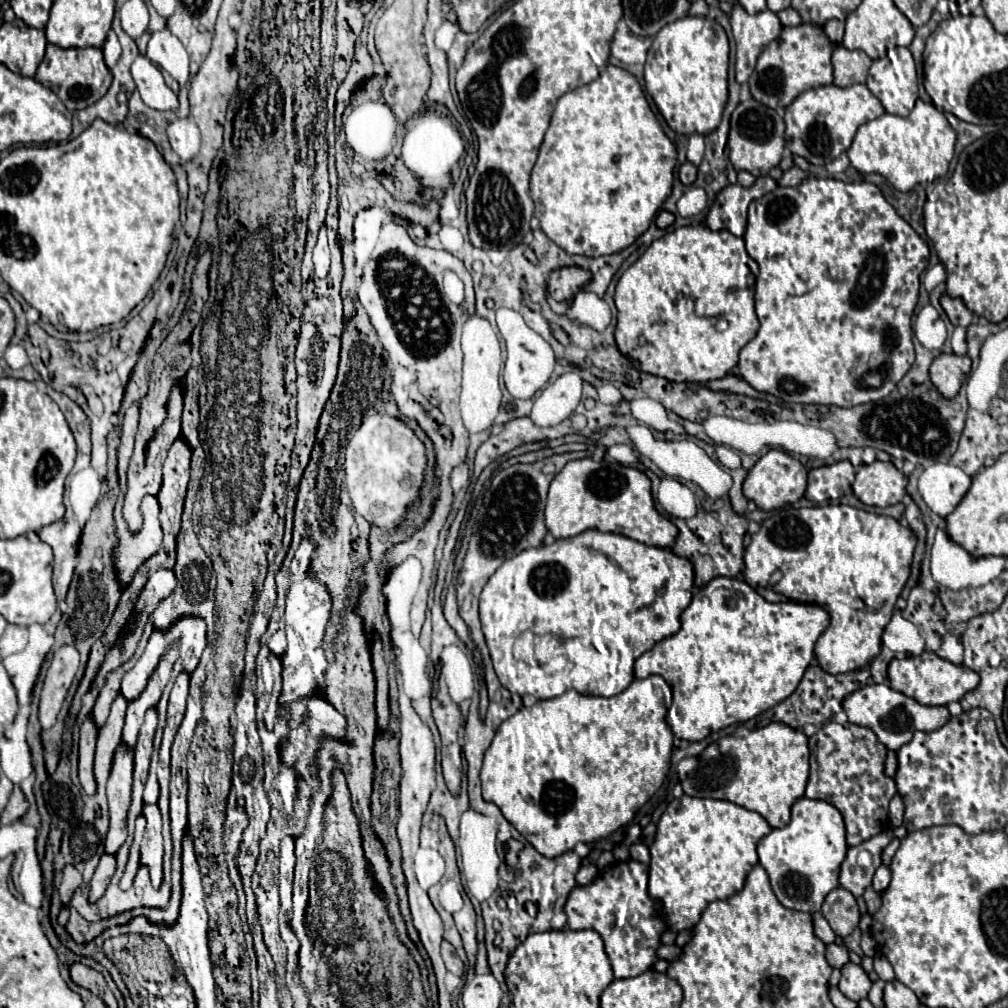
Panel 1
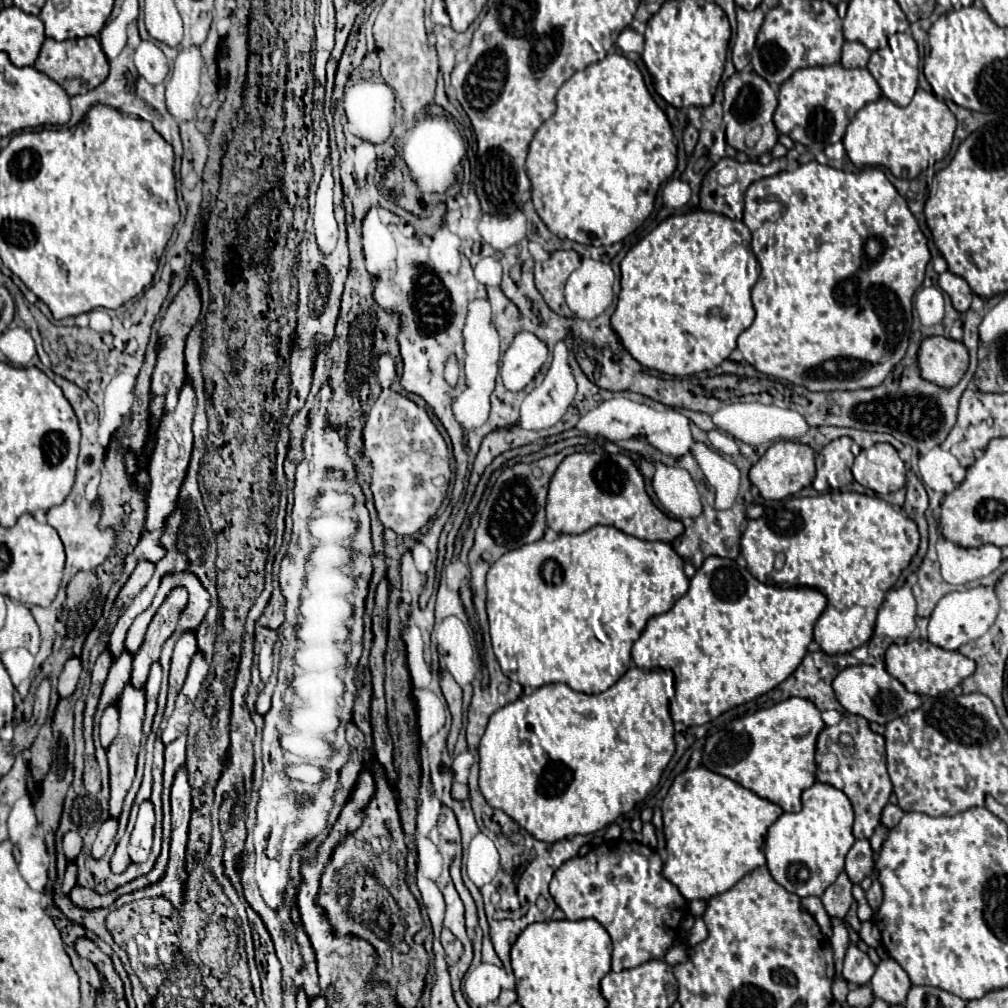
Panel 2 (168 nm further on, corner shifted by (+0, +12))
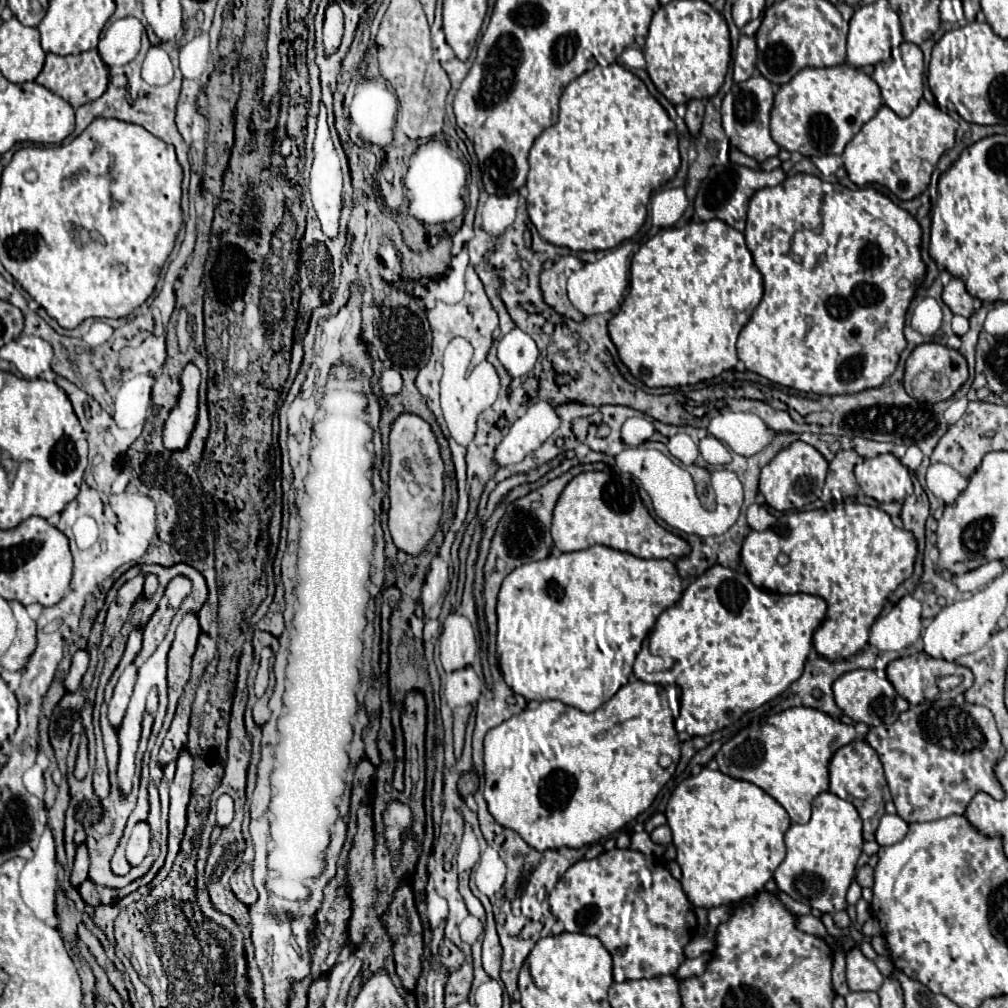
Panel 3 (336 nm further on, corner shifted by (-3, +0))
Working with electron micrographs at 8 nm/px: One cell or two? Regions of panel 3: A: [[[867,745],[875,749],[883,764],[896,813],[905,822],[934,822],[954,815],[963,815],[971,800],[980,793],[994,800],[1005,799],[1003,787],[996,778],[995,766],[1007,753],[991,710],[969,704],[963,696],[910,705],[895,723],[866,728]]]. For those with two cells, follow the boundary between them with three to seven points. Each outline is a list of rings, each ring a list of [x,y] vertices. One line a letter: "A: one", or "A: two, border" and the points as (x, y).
A: one

